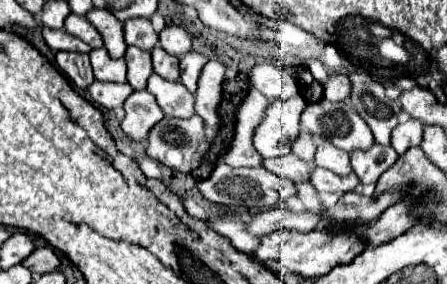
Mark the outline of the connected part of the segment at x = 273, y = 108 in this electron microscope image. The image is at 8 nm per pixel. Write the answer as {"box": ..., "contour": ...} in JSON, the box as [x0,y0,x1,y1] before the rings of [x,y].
{"box":[253,95,305,157],"contour":[[[299,95],[287,101],[269,101],[263,121],[253,133],[253,145],[261,157],[279,157],[291,151],[291,141],[299,135],[299,117],[303,109],[305,99]]]}

